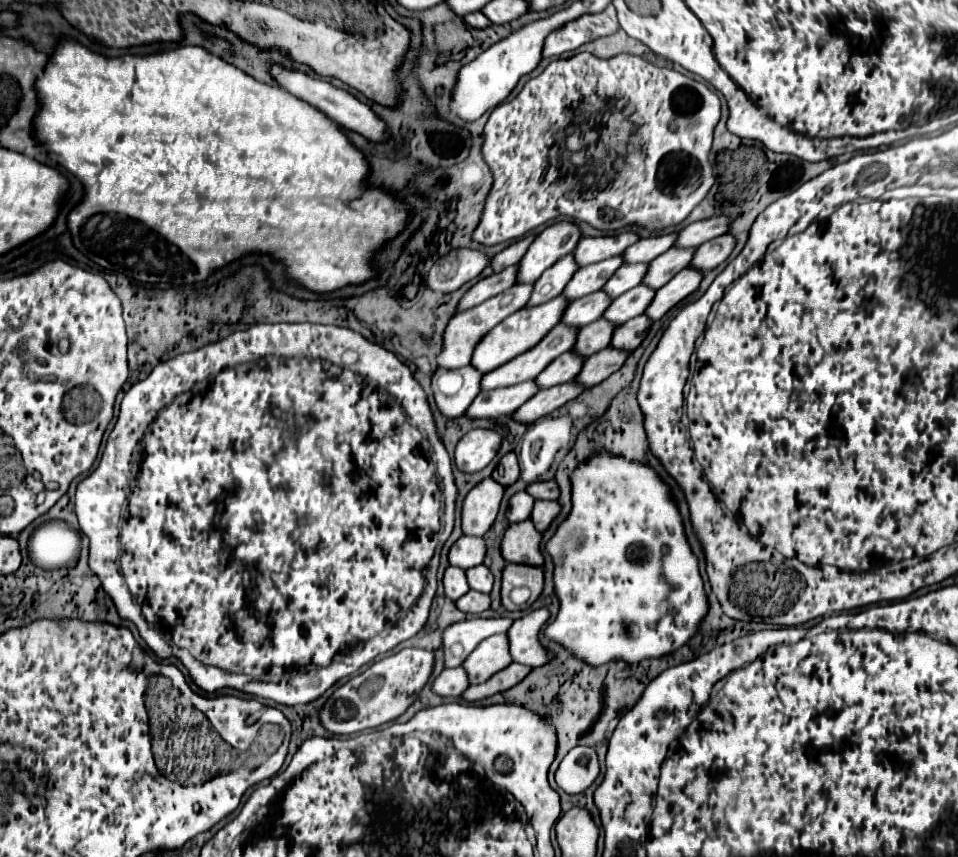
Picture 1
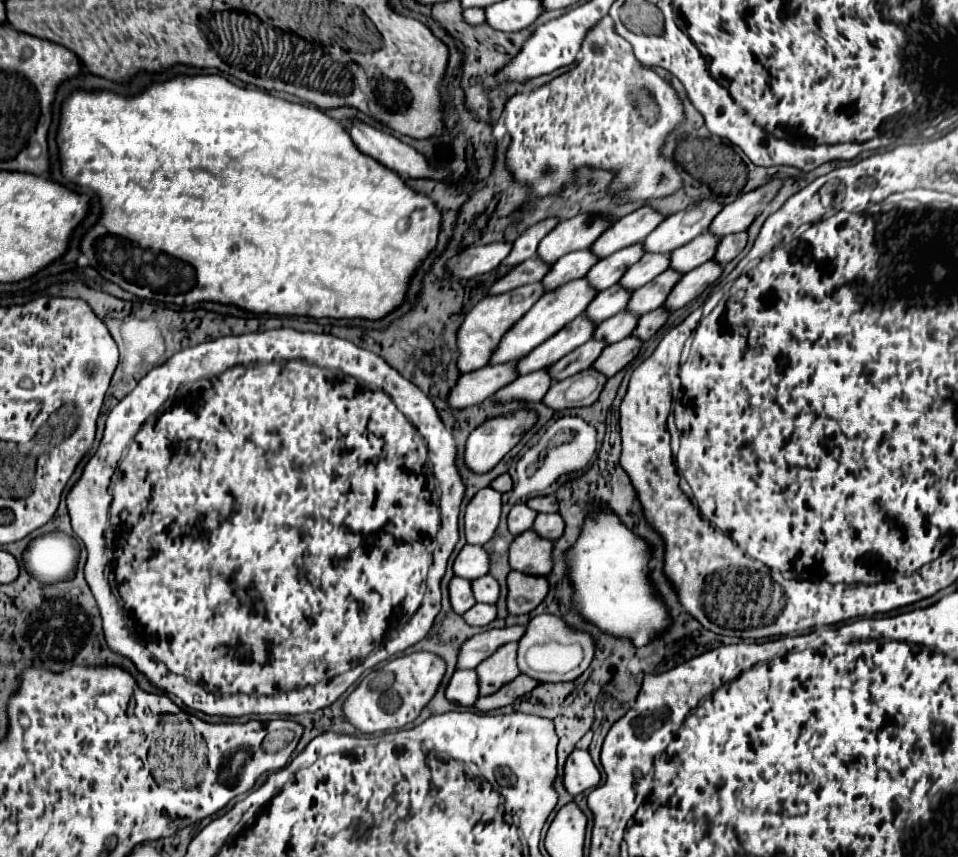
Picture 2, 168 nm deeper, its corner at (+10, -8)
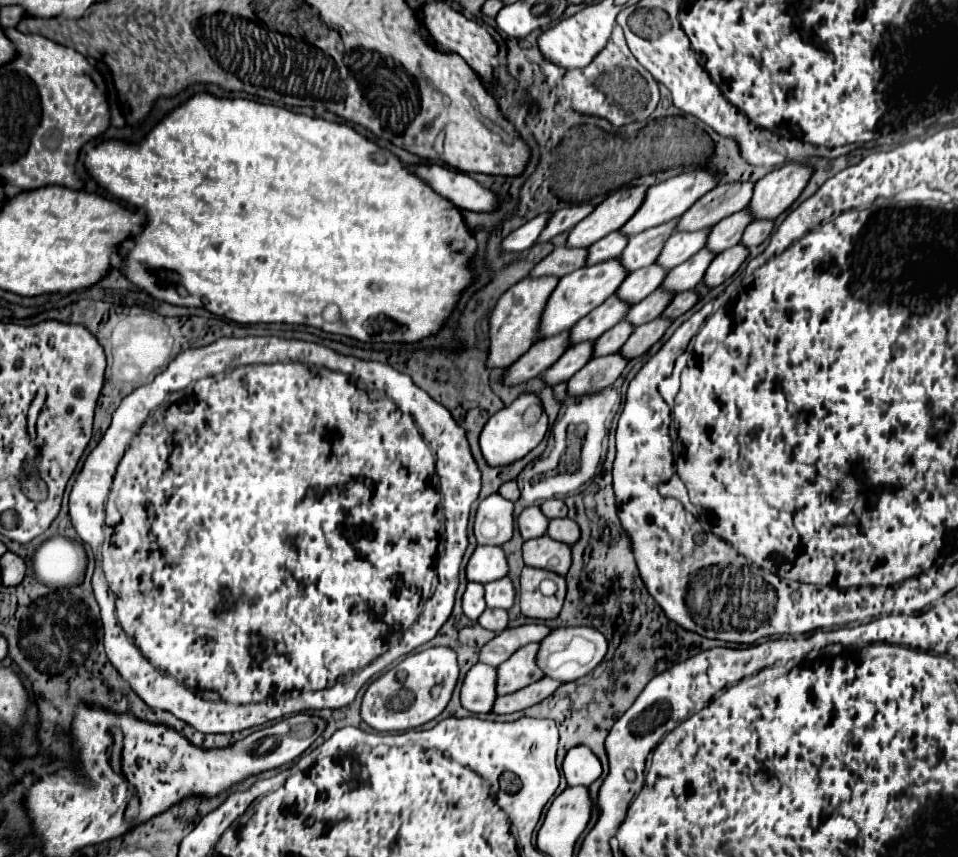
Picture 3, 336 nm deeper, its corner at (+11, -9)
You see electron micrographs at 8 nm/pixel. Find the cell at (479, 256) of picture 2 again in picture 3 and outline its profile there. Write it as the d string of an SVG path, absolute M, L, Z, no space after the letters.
M539 214L537 218L529 220L525 226L521 226L521 228L515 230L515 232L511 232L511 234L503 240L501 248L507 250L507 252L519 252L519 250L531 248L531 246L537 242L541 230L547 226L549 218L551 218L551 214Z

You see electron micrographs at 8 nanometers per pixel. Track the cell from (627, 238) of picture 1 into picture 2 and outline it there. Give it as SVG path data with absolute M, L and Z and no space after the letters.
M642 207L620 221L616 221L610 229L606 229L592 245L590 251L598 257L604 259L610 253L616 253L618 249L624 249L628 245L636 245L646 239L646 235L652 233L652 229L662 221L664 217L656 213L650 207Z

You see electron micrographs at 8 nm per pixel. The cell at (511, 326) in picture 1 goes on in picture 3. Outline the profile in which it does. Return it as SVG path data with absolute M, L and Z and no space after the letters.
M611 258L601 264L585 266L585 268L579 268L567 276L563 276L559 286L553 290L553 294L547 302L549 306L543 312L541 328L539 328L541 334L547 338L547 336L559 334L561 330L573 328L583 316L587 316L593 308L603 304L611 294L615 294L617 286L621 286L621 280L625 280L627 276L629 276L629 272L625 270L625 266L621 266L619 258Z

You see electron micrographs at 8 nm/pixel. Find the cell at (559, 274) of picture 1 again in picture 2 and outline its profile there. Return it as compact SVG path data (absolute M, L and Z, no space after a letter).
M588 249L574 251L574 253L560 257L554 263L554 269L550 269L550 273L546 273L546 279L542 279L544 293L554 291L558 285L566 285L566 281L574 281L578 277L584 277L596 261L598 259Z

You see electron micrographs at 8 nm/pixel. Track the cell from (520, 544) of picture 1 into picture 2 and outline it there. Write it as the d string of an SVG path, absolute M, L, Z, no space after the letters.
M534 531L518 535L508 549L508 561L514 571L528 575L548 575L552 567L552 541L538 537Z

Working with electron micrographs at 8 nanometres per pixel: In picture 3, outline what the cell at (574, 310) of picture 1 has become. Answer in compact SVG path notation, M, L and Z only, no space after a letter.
M651 264L651 266L645 266L641 270L635 270L619 286L617 296L627 300L629 304L641 302L653 290L657 290L657 286L661 286L661 282L665 280L665 274L669 274L669 270L665 270L663 266L657 266L657 264Z

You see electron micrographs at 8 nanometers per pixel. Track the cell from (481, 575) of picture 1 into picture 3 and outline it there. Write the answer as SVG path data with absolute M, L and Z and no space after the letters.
M501 578L485 584L485 602L489 608L505 608L509 610L515 602L515 588L509 578Z

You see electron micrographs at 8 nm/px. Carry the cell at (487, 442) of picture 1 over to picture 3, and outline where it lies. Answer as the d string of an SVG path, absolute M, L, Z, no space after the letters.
M523 392L517 400L513 400L509 406L505 406L503 410L499 410L497 414L493 414L493 416L489 418L489 422L485 424L485 428L483 428L483 432L481 432L481 438L479 438L481 452L483 452L485 460L487 460L487 464L491 464L491 466L511 464L511 462L515 462L515 460L525 458L533 448L537 448L537 446L541 444L541 440L543 440L545 434L547 434L547 426L549 426L549 424L547 424L547 414L543 412L541 418L539 418L535 424L531 424L531 426L527 426L527 424L523 422L523 412L525 412L531 404L537 404L537 402L539 402L539 398L537 398L535 392Z

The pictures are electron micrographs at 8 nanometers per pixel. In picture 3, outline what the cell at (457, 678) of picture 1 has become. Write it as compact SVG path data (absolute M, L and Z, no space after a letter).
M475 664L463 682L461 704L469 712L491 712L497 698L497 668Z

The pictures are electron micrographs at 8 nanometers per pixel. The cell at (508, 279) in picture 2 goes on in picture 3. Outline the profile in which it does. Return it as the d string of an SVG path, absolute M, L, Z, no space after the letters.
M561 246L555 248L545 260L541 260L531 276L565 276L577 268L587 266L587 248L571 248L571 246Z

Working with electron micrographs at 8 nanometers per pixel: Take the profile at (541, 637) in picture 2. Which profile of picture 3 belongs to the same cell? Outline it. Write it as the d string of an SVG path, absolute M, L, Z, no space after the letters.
M579 626L579 628L557 628L551 632L549 638L543 640L537 664L545 672L545 676L561 680L561 682L573 682L575 678L585 676L591 672L607 654L607 640L605 636L591 626Z

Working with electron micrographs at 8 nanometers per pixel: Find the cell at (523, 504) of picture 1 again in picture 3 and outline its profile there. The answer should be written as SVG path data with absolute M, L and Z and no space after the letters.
M529 506L521 512L517 524L519 524L523 540L531 540L531 538L539 538L539 536L547 534L549 520L541 514L539 506Z

